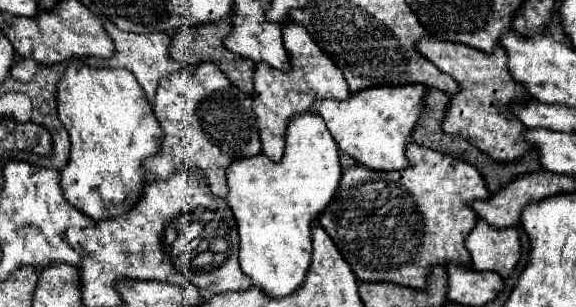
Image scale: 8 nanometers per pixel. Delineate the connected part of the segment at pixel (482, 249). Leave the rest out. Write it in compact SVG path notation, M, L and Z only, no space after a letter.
M485 221L477 223L469 239L465 239L465 245L469 247L475 269L497 271L503 277L515 273L523 253L517 231L495 231Z

